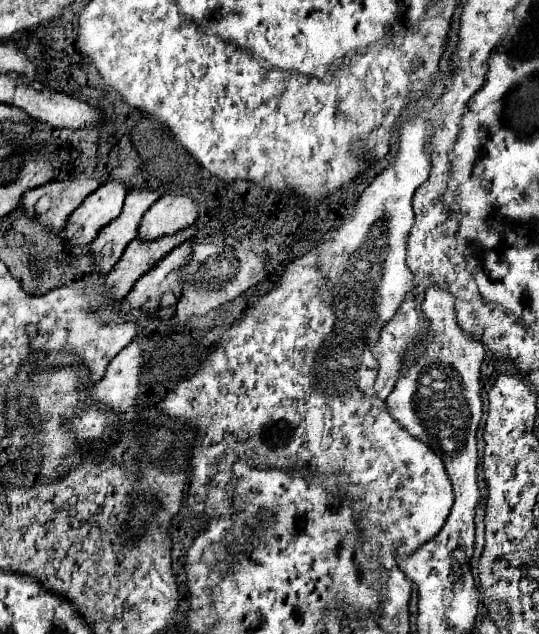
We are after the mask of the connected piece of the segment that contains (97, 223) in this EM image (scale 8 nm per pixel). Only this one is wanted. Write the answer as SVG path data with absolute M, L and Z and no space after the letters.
M120 180L104 182L72 216L68 218L66 228L62 230L62 238L70 240L70 244L88 244L96 238L96 234L114 218L120 216L124 196L128 188Z

